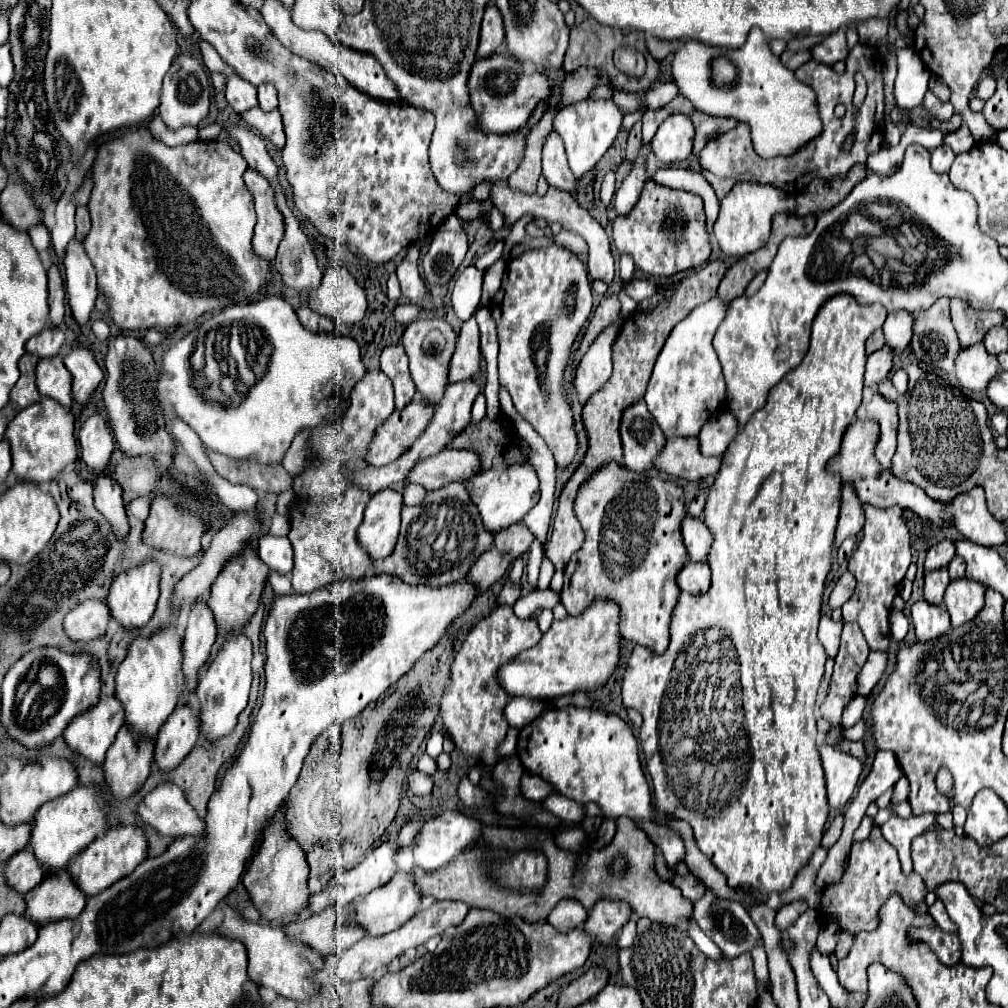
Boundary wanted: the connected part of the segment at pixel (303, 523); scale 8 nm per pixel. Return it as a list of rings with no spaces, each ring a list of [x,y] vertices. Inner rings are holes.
[[[349,488],[345,496],[331,502],[299,502],[291,512],[291,532],[289,542],[293,546],[293,570],[291,584],[297,594],[309,594],[319,590],[335,580],[363,578],[367,566],[371,564],[367,552],[357,544],[357,528],[363,520],[365,506],[369,502],[369,494],[357,488]]]

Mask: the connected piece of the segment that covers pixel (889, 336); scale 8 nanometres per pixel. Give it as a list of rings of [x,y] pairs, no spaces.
[[[905,310],[891,312],[883,324],[883,332],[887,346],[891,346],[895,352],[905,350],[913,334],[913,314],[907,314]]]

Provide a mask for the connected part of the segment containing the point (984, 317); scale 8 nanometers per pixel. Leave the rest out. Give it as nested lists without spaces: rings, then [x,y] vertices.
[[[951,300],[951,318],[963,348],[979,344],[989,328],[1003,324],[1005,314],[975,310],[963,300]]]

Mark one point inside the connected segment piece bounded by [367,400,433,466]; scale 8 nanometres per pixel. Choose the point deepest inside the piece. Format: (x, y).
(400, 431)

